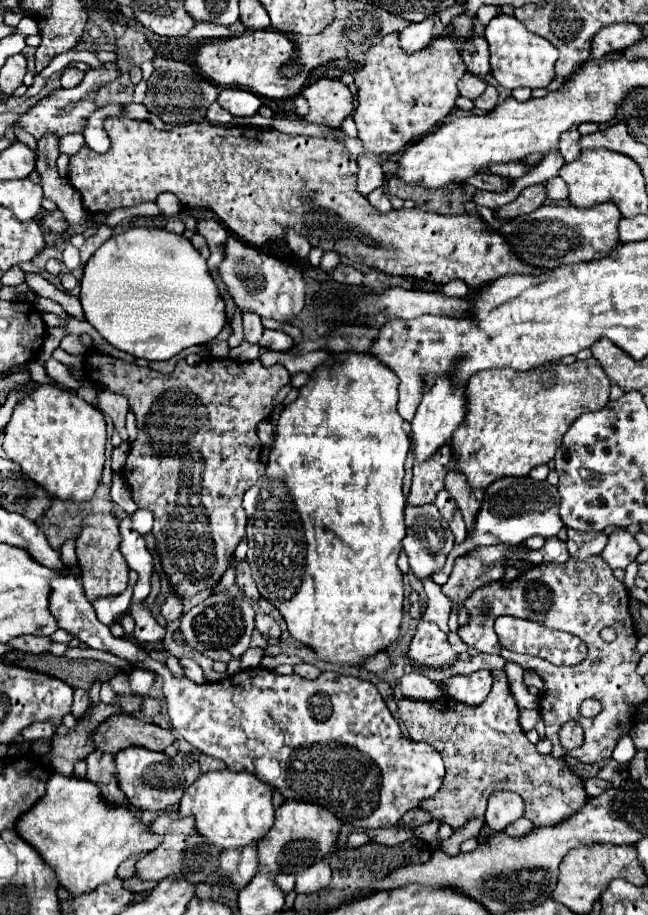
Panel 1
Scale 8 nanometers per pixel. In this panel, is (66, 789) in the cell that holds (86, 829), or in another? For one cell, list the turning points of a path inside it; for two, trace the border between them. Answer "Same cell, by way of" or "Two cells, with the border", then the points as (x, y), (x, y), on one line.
Same cell, by way of (80, 805)

